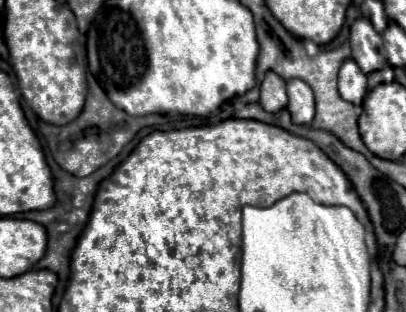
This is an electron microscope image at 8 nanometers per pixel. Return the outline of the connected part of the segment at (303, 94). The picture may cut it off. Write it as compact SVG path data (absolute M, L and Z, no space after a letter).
M288 80L288 112L294 124L310 124L314 118L314 94L304 80Z

